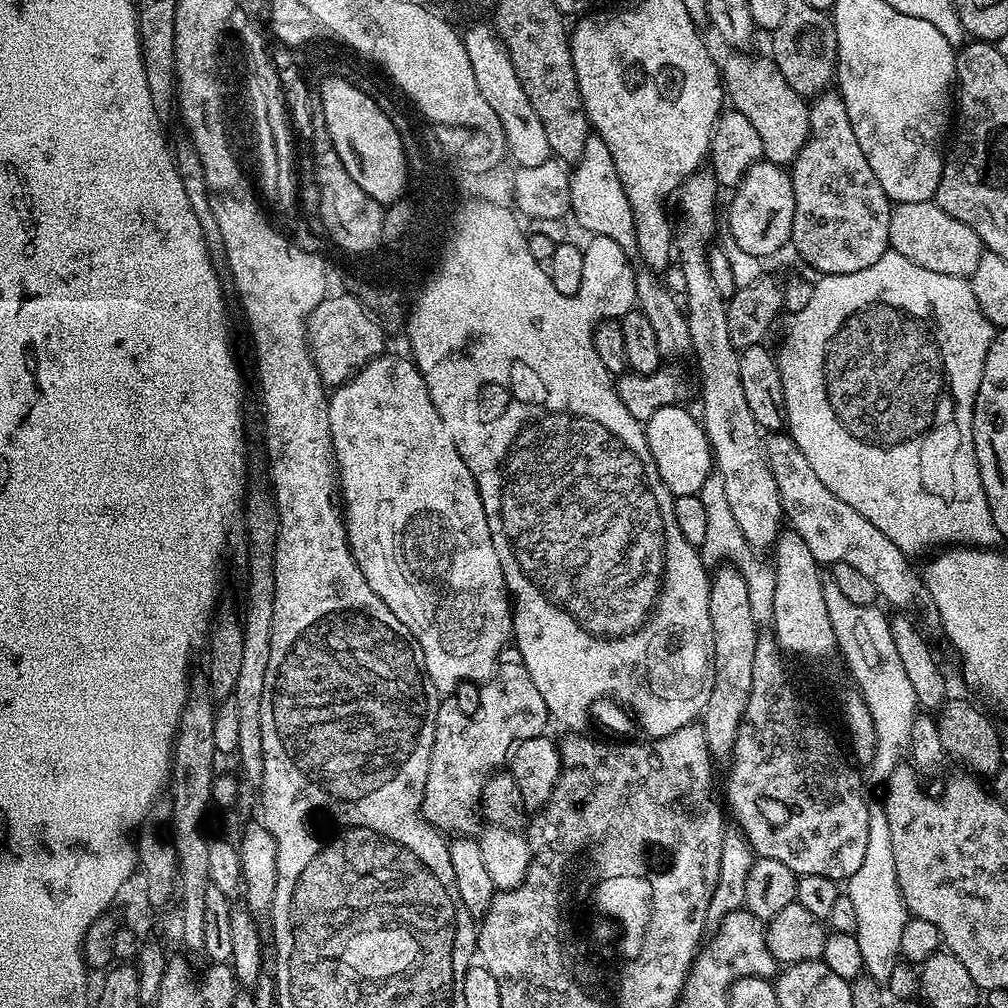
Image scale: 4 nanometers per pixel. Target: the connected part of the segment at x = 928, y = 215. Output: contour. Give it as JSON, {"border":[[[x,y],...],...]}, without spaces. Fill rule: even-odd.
{"border":[[[932,200],[926,202],[906,202],[896,204],[890,214],[891,251],[902,254],[902,258],[910,258],[917,266],[926,270],[934,270],[937,274],[950,274],[970,278],[974,270],[978,270],[978,262],[984,257],[985,246],[966,226],[966,222],[958,222],[946,210],[942,210]]]}

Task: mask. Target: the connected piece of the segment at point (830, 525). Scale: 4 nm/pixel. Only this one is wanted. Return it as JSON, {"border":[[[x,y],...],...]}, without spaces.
{"border":[[[772,434],[763,441],[764,452],[768,455],[768,465],[776,479],[778,494],[782,502],[784,520],[790,528],[802,536],[807,549],[814,554],[820,566],[831,566],[838,562],[846,562],[846,566],[854,566],[854,570],[862,570],[865,578],[874,582],[877,597],[885,605],[893,604],[896,610],[908,610],[908,607],[921,595],[925,595],[926,589],[921,575],[912,569],[909,557],[874,522],[862,518],[854,506],[846,506],[842,498],[834,498],[818,474],[806,462],[806,454],[798,450],[798,446],[787,434]]]}

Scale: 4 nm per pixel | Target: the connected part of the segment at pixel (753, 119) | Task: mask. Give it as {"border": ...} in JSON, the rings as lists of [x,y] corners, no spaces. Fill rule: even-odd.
{"border":[[[736,50],[728,55],[732,56],[722,60],[722,83],[727,103],[742,113],[762,137],[764,159],[771,164],[792,165],[808,141],[809,105],[805,97],[790,88],[771,55],[748,56],[752,54],[744,50]]]}

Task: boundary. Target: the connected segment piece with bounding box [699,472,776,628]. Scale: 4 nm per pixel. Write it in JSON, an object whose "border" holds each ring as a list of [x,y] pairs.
{"border":[[[714,472],[708,476],[703,482],[699,497],[706,513],[706,537],[700,546],[702,561],[710,568],[731,562],[731,565],[735,566],[747,582],[753,620],[759,627],[769,627],[773,618],[774,590],[776,590],[773,561],[768,560],[763,563],[754,557],[757,556],[755,551],[742,537],[738,522],[735,521],[734,514],[731,513],[730,502],[727,501],[726,490],[723,489],[722,478],[719,473]]]}

